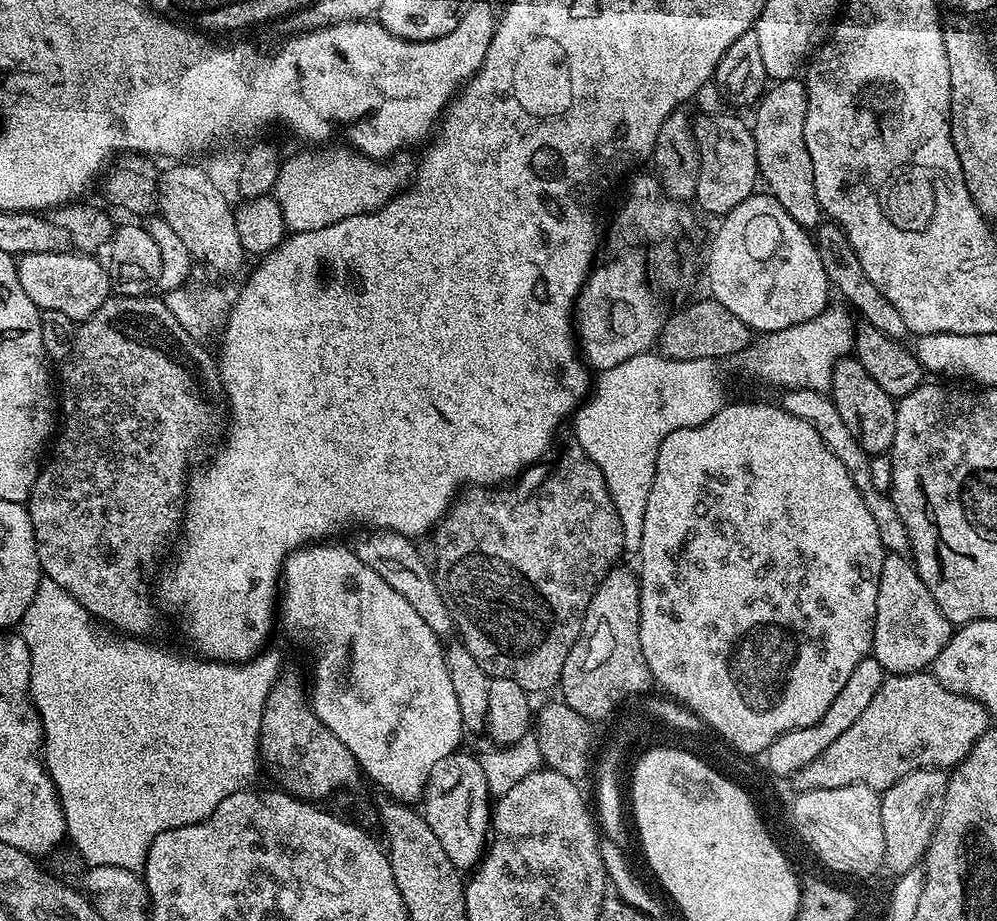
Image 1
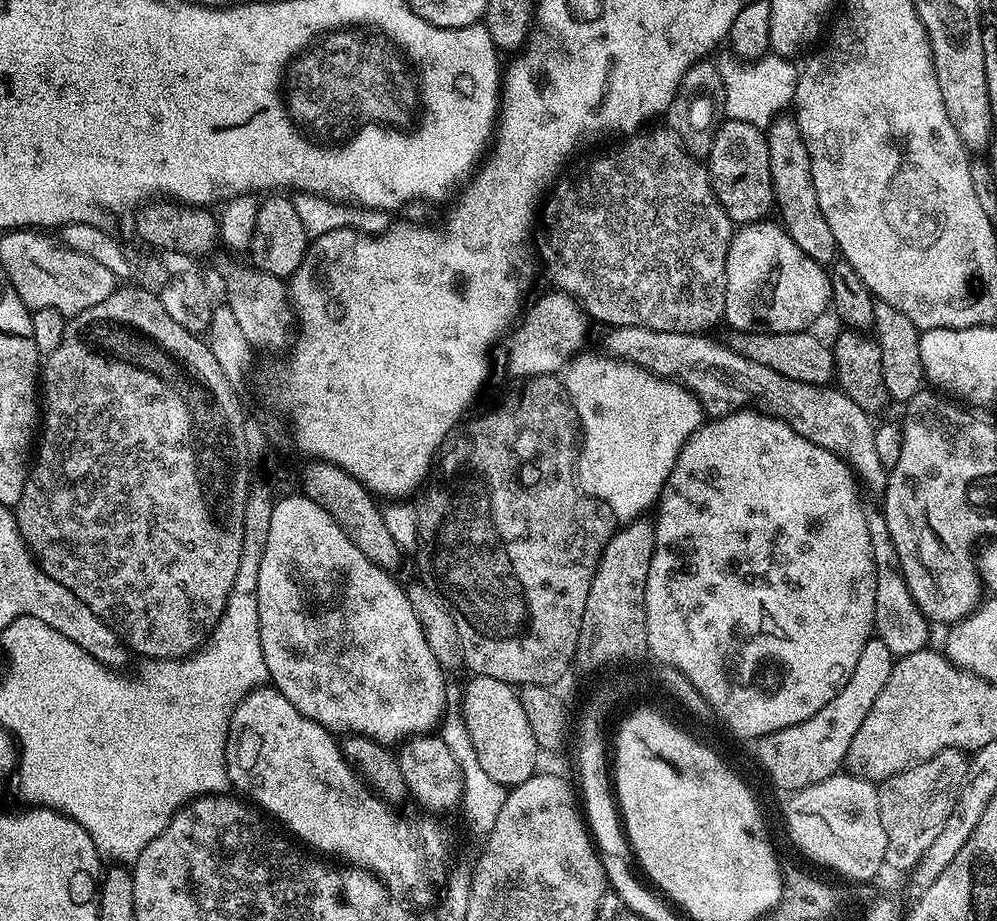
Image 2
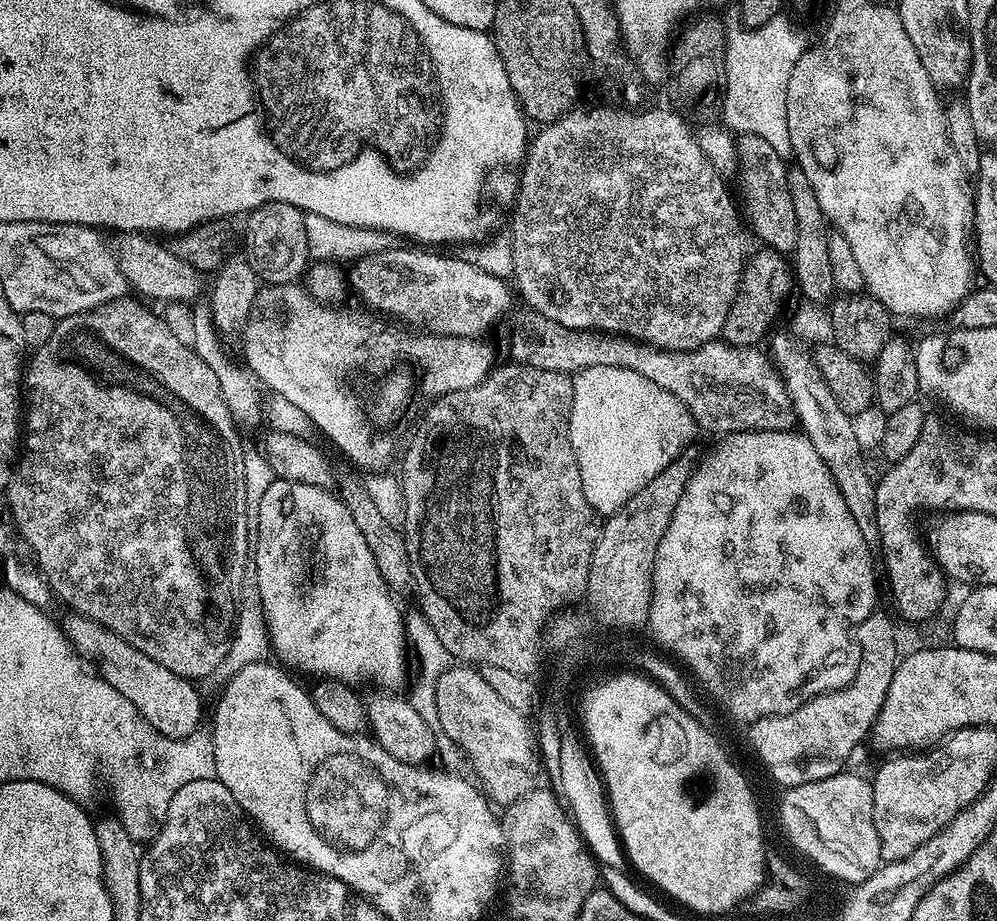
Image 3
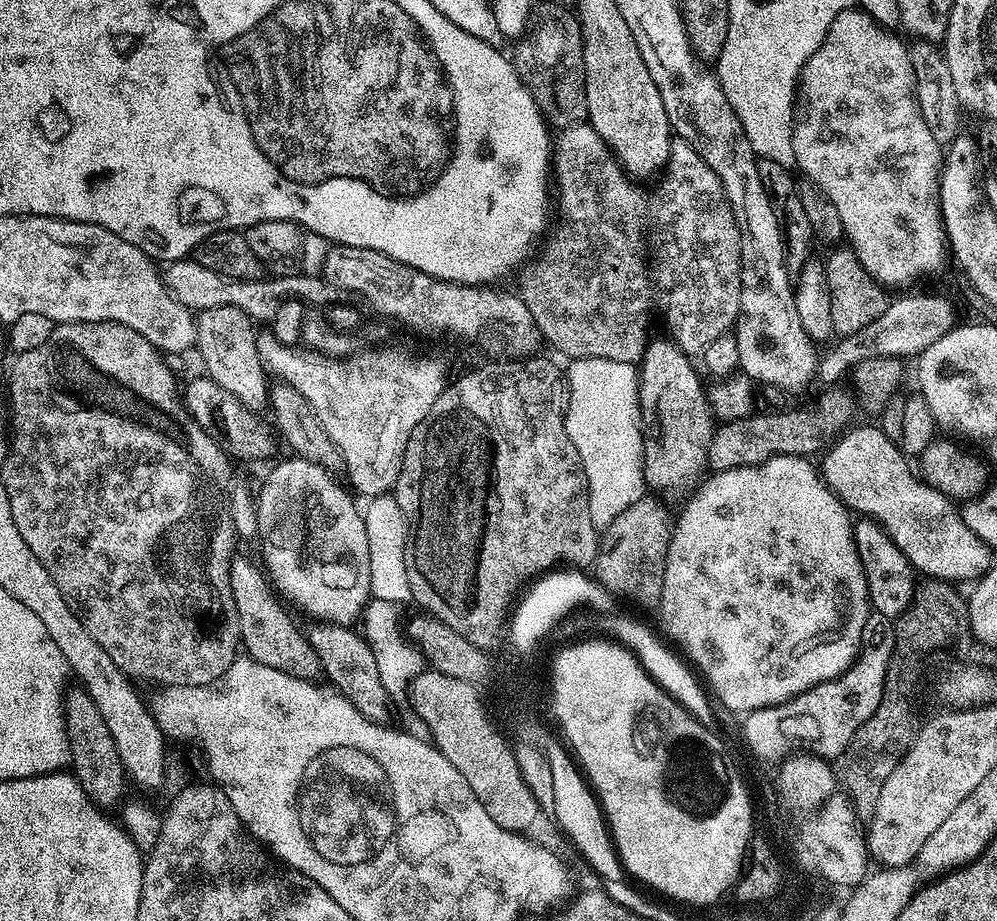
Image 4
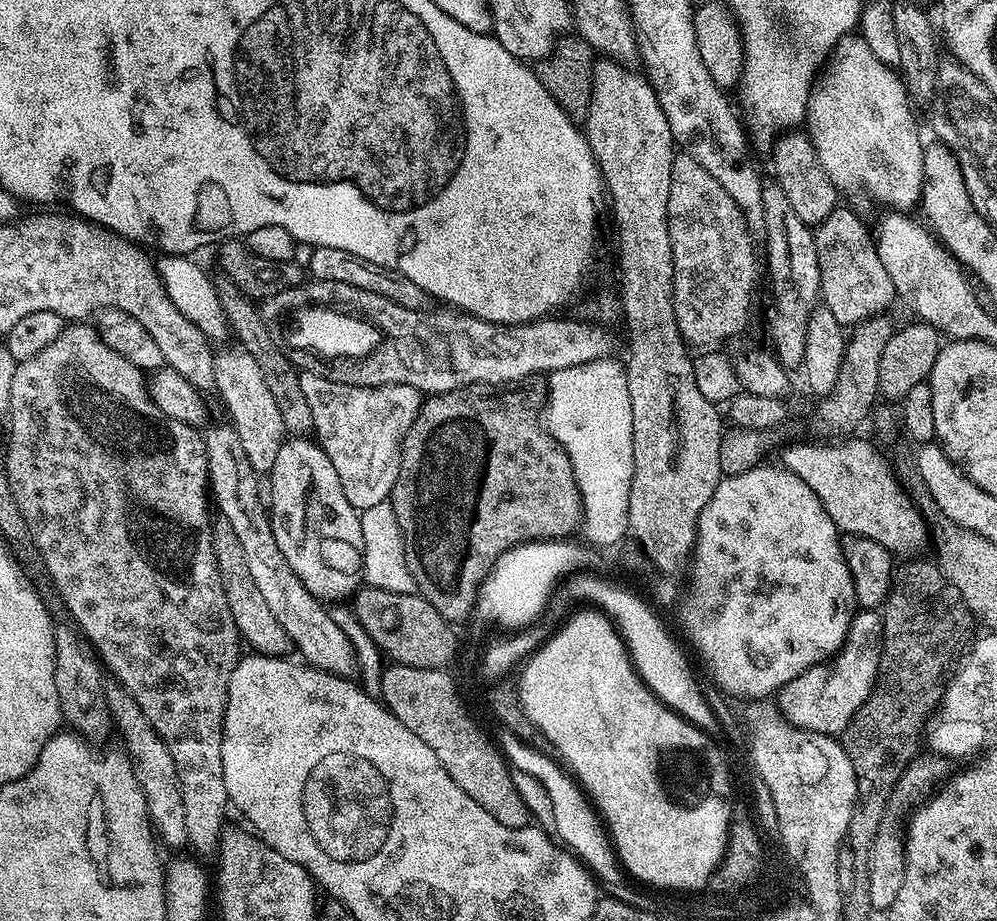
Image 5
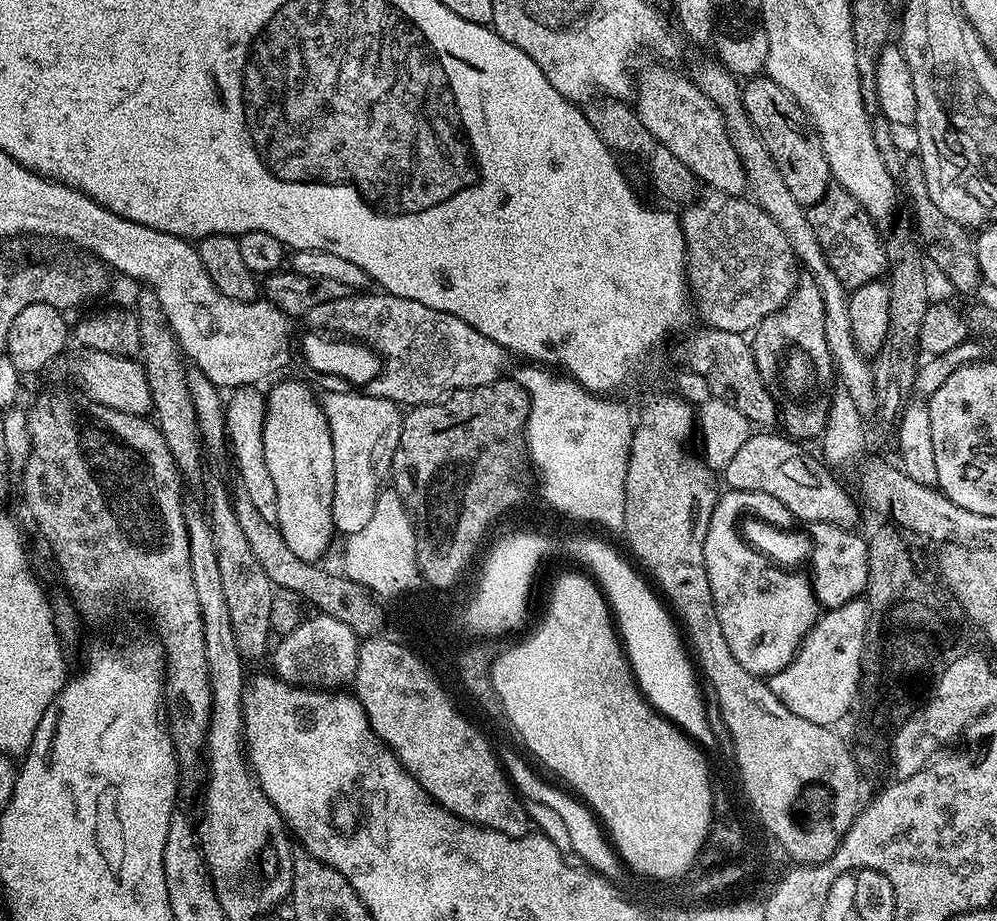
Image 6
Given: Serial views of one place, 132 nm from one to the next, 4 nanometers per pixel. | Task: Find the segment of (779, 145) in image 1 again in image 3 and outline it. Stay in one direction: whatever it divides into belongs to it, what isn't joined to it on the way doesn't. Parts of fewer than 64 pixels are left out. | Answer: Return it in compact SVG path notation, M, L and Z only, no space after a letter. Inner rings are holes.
M799 166L789 167L788 185L790 198L794 198L794 222L798 226L796 249L790 253L794 261L794 282L805 301L827 305L836 292L834 270L830 270L830 225L822 214L822 206L818 206L818 198L814 198L814 190L806 174Z

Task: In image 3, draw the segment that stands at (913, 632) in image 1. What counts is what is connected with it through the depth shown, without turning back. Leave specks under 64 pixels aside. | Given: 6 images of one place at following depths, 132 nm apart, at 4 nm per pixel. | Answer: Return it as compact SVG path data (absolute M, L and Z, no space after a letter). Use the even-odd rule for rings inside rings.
M787 335L771 337L771 355L781 376L784 377L792 405L796 410L798 428L802 435L818 450L818 458L826 462L826 470L830 470L836 489L842 494L846 506L850 509L854 522L858 522L858 530L862 530L862 538L866 538L868 547L876 550L880 547L878 534L878 510L876 509L876 485L868 473L868 464L864 461L864 452L860 449L860 436L856 433L853 417L838 406L831 388L816 369L813 359L800 348L795 348Z

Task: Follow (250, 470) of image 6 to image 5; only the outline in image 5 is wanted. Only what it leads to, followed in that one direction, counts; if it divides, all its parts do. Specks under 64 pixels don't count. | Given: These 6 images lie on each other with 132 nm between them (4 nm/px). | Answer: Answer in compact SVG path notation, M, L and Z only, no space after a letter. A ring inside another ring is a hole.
M233 347L233 352L217 351L214 356L215 395L220 396L224 408L228 411L230 426L238 434L242 446L246 449L246 459L258 474L271 473L278 450L282 450L286 439L282 413L274 403L266 381L262 379L262 370L258 362L243 348Z

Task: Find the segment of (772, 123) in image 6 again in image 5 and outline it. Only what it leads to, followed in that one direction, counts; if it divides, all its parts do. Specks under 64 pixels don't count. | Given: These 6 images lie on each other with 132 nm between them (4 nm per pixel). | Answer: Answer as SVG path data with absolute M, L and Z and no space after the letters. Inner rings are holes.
M789 130L773 143L770 155L772 168L776 171L775 183L780 184L786 198L790 198L794 214L798 214L798 218L802 218L802 222L809 226L815 226L830 218L832 211L838 207L838 193L826 170L822 170L822 162L818 162L811 136L800 130Z

